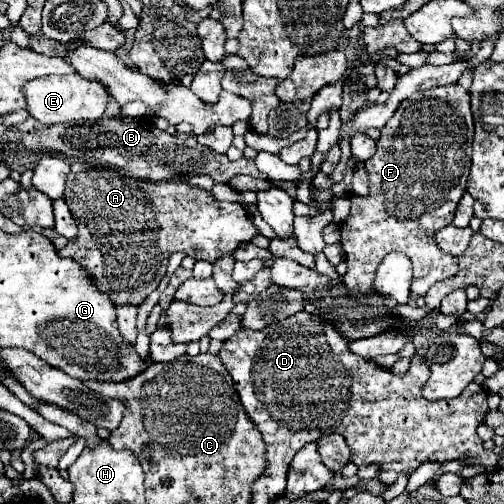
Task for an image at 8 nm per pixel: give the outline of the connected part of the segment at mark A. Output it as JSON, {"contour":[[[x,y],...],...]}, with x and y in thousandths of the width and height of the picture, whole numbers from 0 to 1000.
{"contour":[[[167,315],[143,323],[127,399],[155,442],[155,466],[119,494],[115,506],[143,510],[159,530],[179,538],[179,554],[198,577],[214,581],[226,605],[278,605],[313,569],[317,554],[329,546],[337,506],[353,494],[369,494],[385,514],[425,522],[437,506],[460,506],[480,482],[516,466],[516,454],[500,442],[500,431],[476,403],[429,399],[413,379],[353,359],[286,363],[286,355],[254,355],[246,339],[222,339],[222,331],[175,331]]]}

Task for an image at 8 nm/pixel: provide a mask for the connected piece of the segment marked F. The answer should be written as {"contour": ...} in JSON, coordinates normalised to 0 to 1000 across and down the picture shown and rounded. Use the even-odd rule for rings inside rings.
{"contour":[[[885,169],[845,181],[837,200],[802,200],[782,232],[754,256],[750,296],[726,319],[734,387],[730,391],[698,391],[694,427],[675,442],[675,484],[683,500],[690,536],[683,546],[683,562],[694,573],[742,577],[742,546],[762,514],[762,506],[790,498],[813,510],[821,530],[817,554],[817,593],[841,589],[849,573],[881,554],[893,554],[909,538],[909,510],[889,506],[865,490],[857,466],[877,450],[893,446],[901,435],[905,407],[925,379],[925,351],[933,343],[933,312],[937,312],[937,272],[940,272],[940,240],[933,220],[933,185],[913,169]]]}

